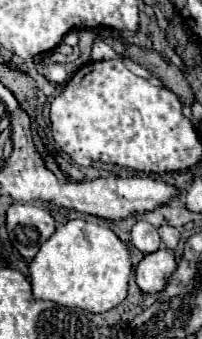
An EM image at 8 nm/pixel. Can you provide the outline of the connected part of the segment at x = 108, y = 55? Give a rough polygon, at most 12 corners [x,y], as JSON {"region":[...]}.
{"region":[[94,39],[92,61],[118,59],[104,41]]}

